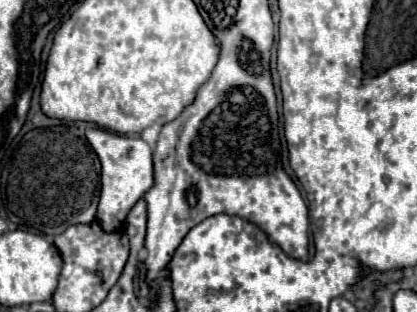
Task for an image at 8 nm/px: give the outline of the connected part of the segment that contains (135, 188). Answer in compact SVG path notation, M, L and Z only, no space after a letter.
M88 129L86 137L102 163L102 173L100 173L102 189L100 189L96 219L104 231L122 229L122 223L132 205L154 185L152 149L138 135L116 135L104 129Z

